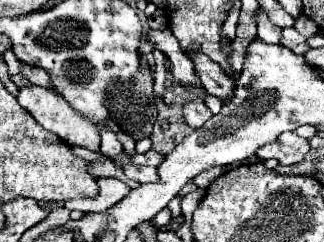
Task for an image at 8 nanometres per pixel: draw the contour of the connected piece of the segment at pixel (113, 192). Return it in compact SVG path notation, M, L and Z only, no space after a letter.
M99 177L97 183L99 183L99 195L95 199L71 199L71 201L65 203L65 207L69 211L81 211L81 213L105 211L105 209L113 207L117 201L121 201L129 193L129 187L119 179Z

